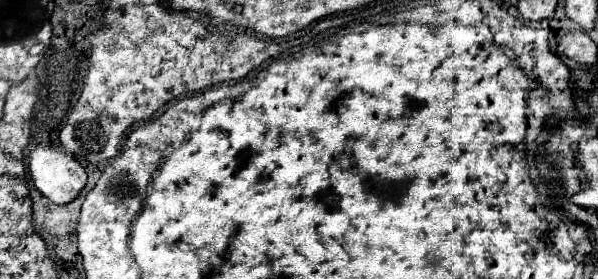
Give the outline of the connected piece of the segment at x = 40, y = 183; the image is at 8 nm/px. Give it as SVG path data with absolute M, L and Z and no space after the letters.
M43 145L29 151L29 171L33 185L57 205L73 201L87 181L87 173L77 159Z

